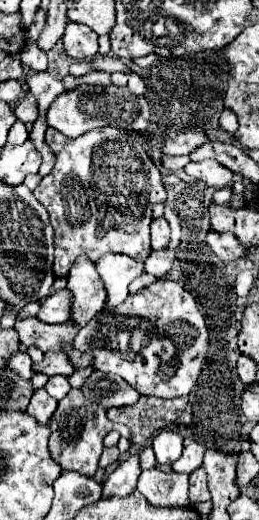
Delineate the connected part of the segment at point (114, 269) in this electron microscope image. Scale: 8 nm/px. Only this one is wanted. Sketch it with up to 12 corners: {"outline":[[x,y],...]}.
{"outline":[[126,254],[96,262],[106,284],[108,308],[122,304],[128,286],[144,276],[144,262]]}

